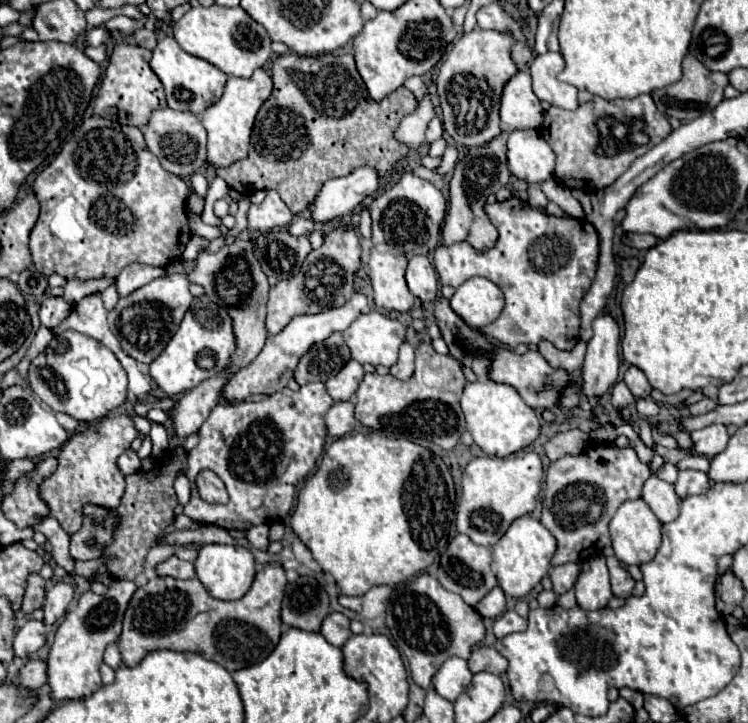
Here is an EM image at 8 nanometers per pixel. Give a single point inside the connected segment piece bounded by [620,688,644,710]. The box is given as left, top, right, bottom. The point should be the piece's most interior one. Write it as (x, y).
(635, 698)

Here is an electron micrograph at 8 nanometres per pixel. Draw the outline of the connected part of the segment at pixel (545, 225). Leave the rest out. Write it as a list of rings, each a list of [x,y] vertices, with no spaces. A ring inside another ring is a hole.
[[[508,198],[504,202],[486,204],[486,214],[498,230],[498,242],[490,250],[476,252],[470,242],[456,242],[450,246],[438,246],[434,252],[434,266],[442,284],[458,288],[472,276],[484,276],[492,280],[506,296],[506,306],[498,320],[484,326],[482,332],[490,340],[498,340],[504,346],[538,344],[542,338],[550,340],[560,350],[572,350],[578,342],[580,330],[580,302],[590,290],[598,266],[598,232],[588,220],[556,218],[548,216],[520,198]]]

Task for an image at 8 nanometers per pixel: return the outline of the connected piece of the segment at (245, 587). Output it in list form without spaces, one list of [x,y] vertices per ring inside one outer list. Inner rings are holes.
[[[206,544],[204,548],[200,548],[194,566],[196,566],[196,576],[204,584],[208,594],[214,598],[220,598],[220,600],[242,598],[250,590],[250,586],[254,582],[254,574],[256,574],[256,560],[252,556],[252,552],[244,546]]]

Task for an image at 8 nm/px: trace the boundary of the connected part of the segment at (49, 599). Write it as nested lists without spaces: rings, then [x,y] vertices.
[[[56,582],[50,588],[50,592],[46,592],[44,622],[46,624],[56,624],[60,618],[64,618],[72,598],[74,598],[74,588],[68,582]]]

